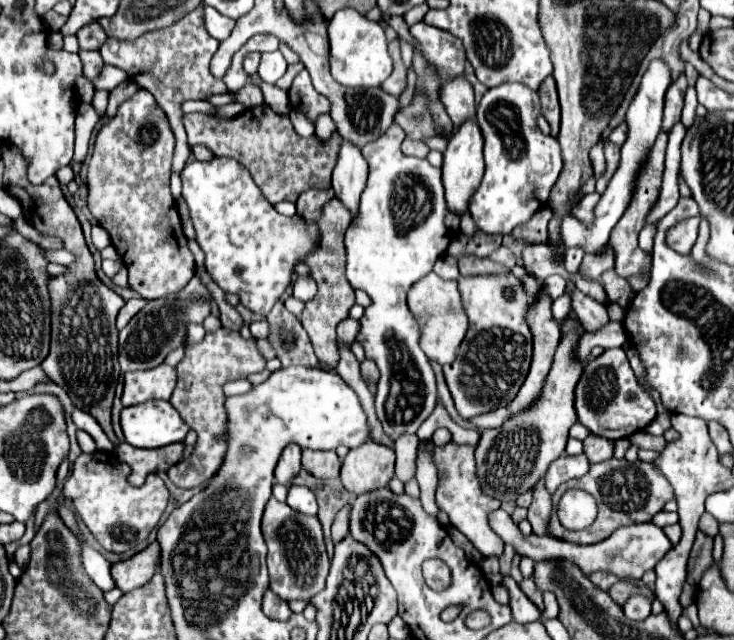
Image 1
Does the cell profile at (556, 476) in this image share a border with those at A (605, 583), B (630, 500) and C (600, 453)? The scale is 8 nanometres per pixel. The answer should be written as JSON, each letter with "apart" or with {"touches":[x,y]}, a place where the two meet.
{"A":"apart","B":{"touches":[571,478]},"C":{"touches":[587,457]}}

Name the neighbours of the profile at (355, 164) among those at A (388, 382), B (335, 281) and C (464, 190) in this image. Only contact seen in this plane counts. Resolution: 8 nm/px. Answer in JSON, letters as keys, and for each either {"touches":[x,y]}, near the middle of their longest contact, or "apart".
{"A":{"touches":[364,185]},"B":{"touches":[345,208]},"C":"apart"}

